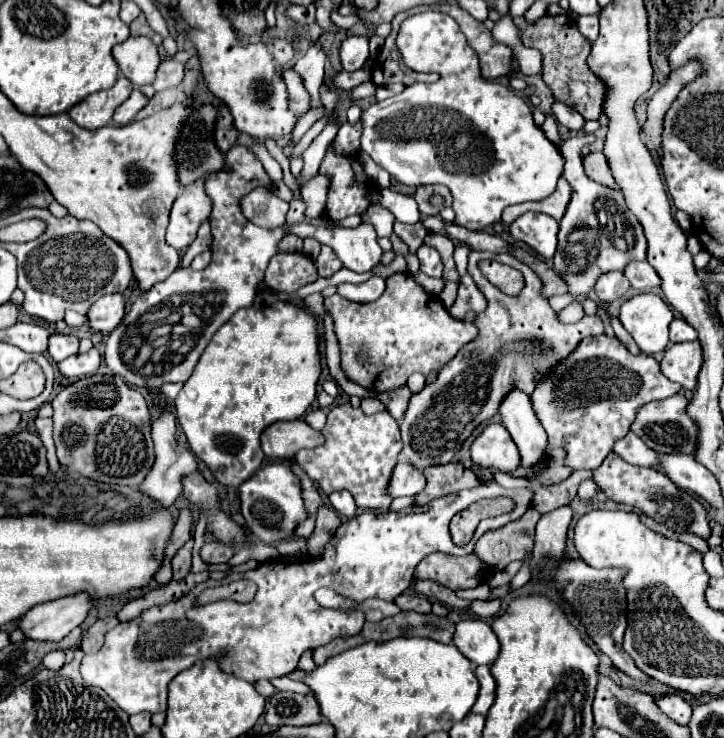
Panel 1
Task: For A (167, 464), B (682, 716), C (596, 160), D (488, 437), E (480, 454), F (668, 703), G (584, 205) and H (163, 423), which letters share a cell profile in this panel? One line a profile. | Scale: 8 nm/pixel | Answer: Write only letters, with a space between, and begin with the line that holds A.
A H
B F
C
D E
G

